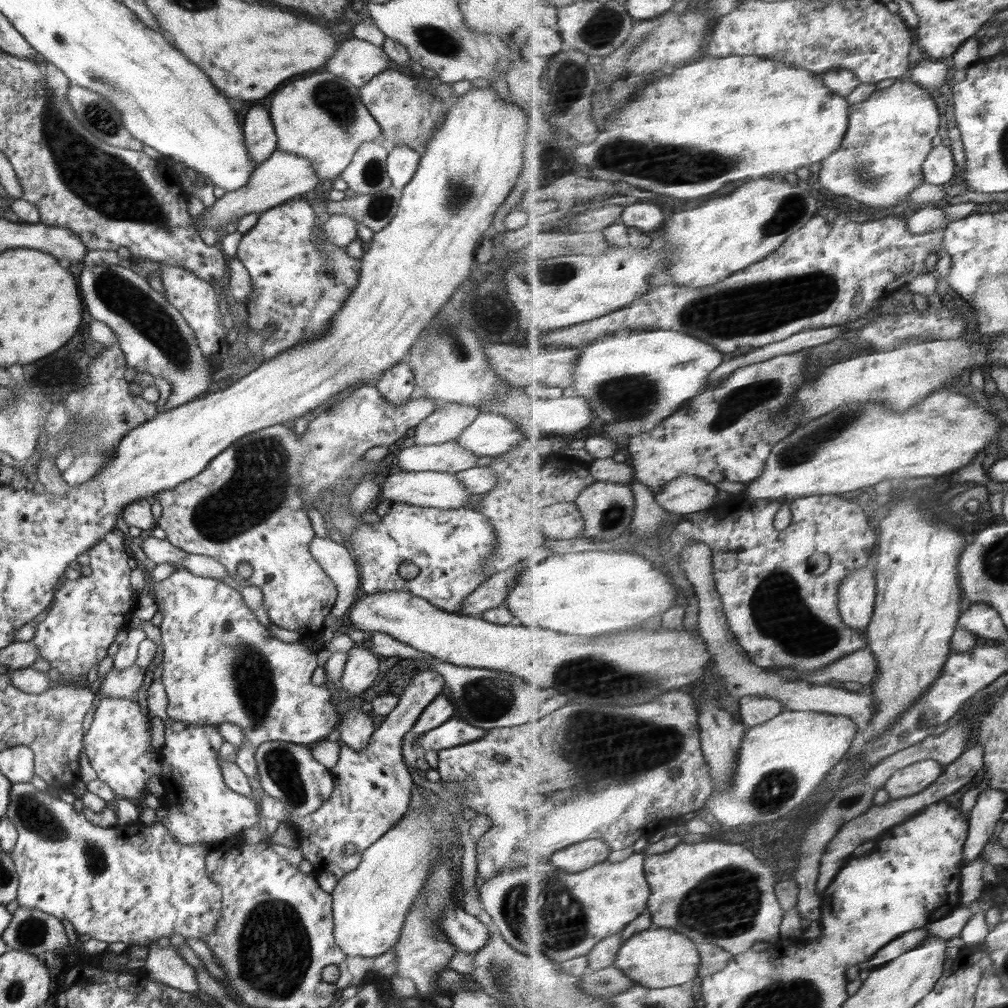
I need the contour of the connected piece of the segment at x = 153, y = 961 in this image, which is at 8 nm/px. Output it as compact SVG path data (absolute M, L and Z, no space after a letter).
M148 941L149 953L145 959L145 975L186 993L198 992L196 972L172 946L158 946L157 941Z

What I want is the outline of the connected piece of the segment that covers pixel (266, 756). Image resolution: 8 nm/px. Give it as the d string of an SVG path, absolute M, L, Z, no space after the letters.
M269 740L259 745L255 759L261 790L285 804L286 821L290 821L293 816L312 814L330 798L333 791L332 775L328 768L312 756L311 750L306 745Z

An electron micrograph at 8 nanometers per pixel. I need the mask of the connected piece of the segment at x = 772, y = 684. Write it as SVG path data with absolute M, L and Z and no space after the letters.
M693 542L680 551L680 567L694 584L696 596L699 598L701 635L708 644L708 650L713 654L716 665L714 671L726 682L730 694L739 698L753 694L768 695L780 699L788 711L828 712L850 716L859 724L861 731L866 730L873 722L880 705L870 687L863 692L854 692L843 687L808 682L807 679L788 681L782 677L779 669L771 670L758 666L750 658L730 626L722 597L717 591L713 556L714 549L709 544Z

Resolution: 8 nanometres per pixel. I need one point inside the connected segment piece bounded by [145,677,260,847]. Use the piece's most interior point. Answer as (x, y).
(213, 812)

